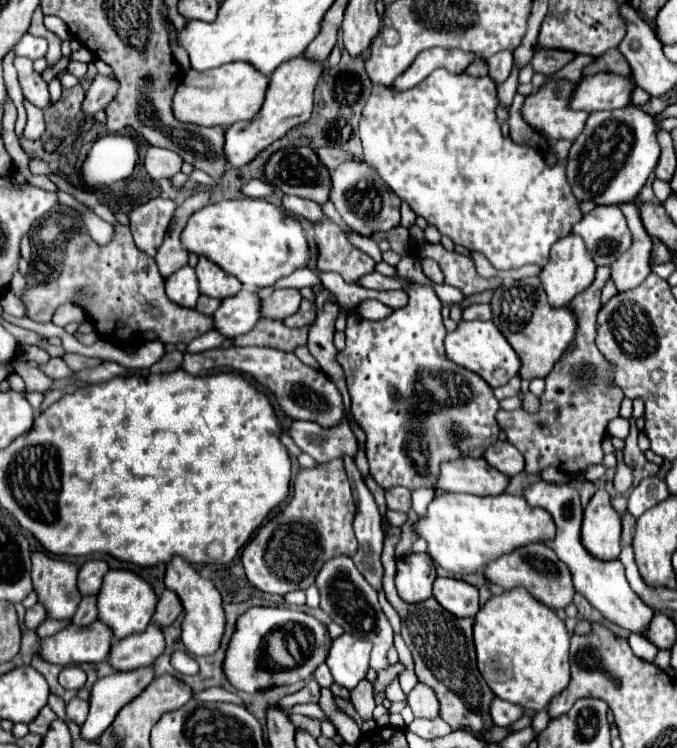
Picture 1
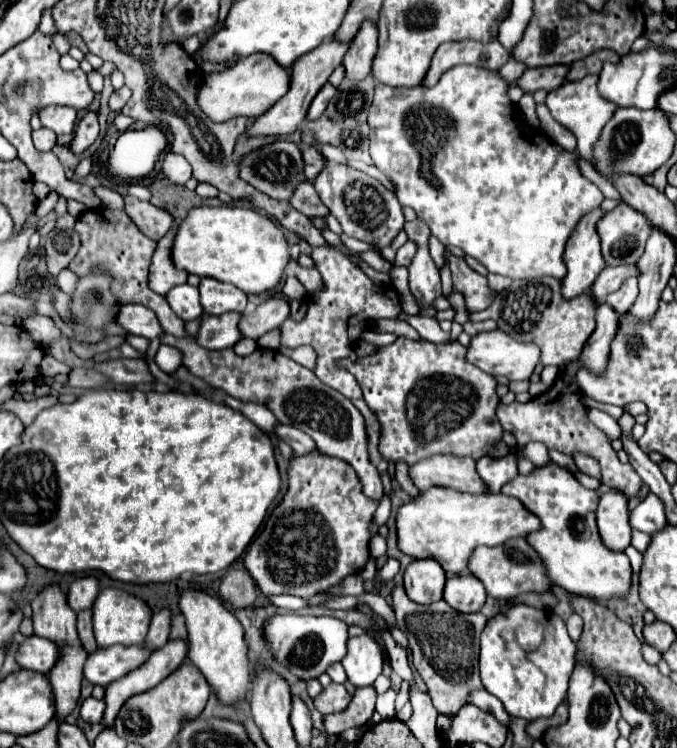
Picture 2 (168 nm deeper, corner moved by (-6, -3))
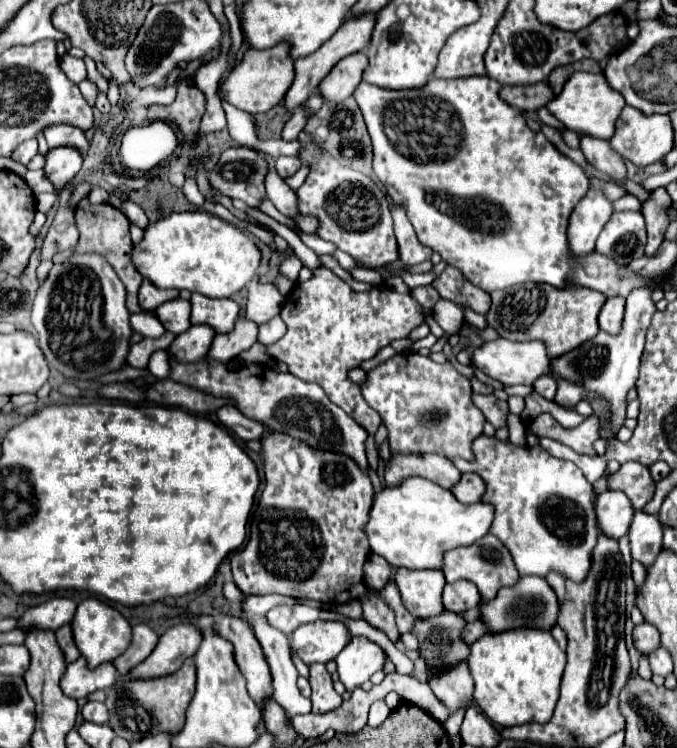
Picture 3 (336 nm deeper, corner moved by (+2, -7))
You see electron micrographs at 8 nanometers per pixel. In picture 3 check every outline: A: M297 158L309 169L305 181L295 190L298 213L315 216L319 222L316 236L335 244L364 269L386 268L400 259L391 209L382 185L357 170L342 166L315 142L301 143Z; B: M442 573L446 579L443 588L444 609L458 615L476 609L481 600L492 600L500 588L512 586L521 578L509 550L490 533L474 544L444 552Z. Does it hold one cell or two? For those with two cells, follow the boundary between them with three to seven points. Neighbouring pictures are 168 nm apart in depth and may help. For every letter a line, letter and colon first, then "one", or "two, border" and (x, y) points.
A: one
B: two, border (446, 583), (467, 579), (477, 588), (482, 599)

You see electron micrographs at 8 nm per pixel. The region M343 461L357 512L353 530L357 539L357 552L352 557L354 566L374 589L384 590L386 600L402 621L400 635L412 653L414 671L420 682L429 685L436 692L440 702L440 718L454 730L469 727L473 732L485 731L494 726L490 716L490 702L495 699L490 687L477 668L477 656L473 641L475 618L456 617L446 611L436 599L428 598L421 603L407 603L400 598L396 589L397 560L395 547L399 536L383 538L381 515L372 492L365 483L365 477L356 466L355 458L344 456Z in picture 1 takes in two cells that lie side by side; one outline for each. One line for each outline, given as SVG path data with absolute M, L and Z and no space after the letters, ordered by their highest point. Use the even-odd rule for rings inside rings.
M344 456L341 461L343 461L346 474L349 477L351 491L357 508L353 522L353 530L355 531L357 539L357 552L353 555L352 562L354 562L354 566L358 568L358 572L363 575L364 579L368 581L368 584L371 585L371 587L377 590L383 590L383 568L380 556L383 550L384 538L381 529L381 515L378 511L378 504L376 503L372 492L366 486L365 477L360 473L360 470L356 466L355 458Z
M389 536L383 540L380 560L383 568L382 588L386 600L402 621L400 635L412 653L414 671L420 682L429 685L436 692L440 702L440 718L454 730L469 727L473 732L485 731L494 726L490 716L490 702L495 699L490 687L477 668L477 656L473 641L475 618L456 617L446 611L436 599L428 598L421 603L407 603L400 598L396 589L397 560L395 547L399 536Z

